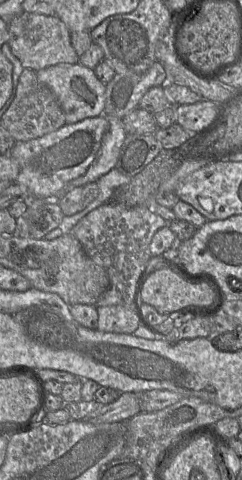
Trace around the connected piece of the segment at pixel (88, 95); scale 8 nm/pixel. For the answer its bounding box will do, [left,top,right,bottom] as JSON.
[36,64,106,124]

